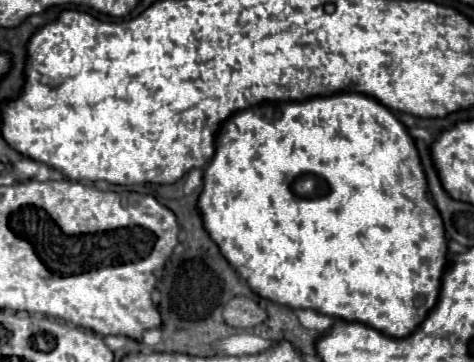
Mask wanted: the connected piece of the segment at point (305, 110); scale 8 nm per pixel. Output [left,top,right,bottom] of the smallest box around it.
[198,94,448,338]

